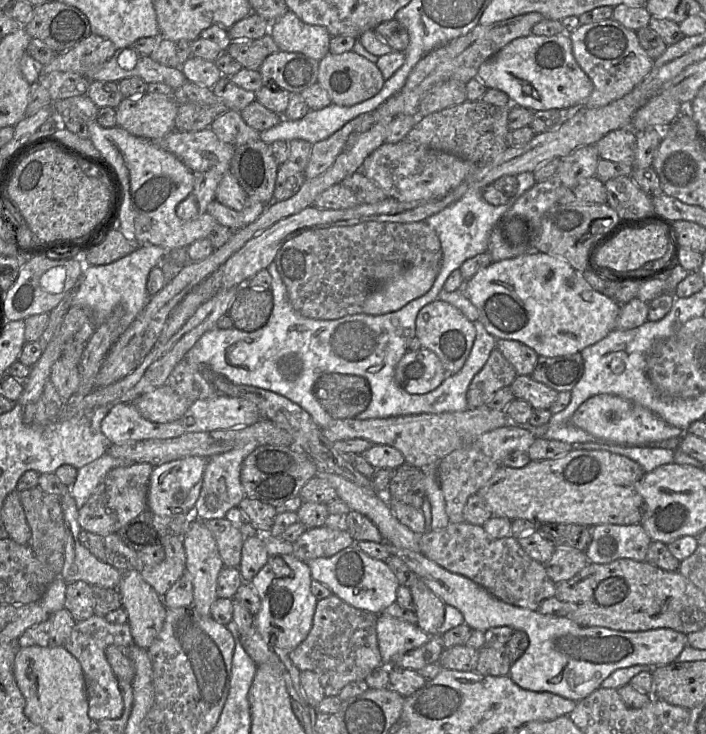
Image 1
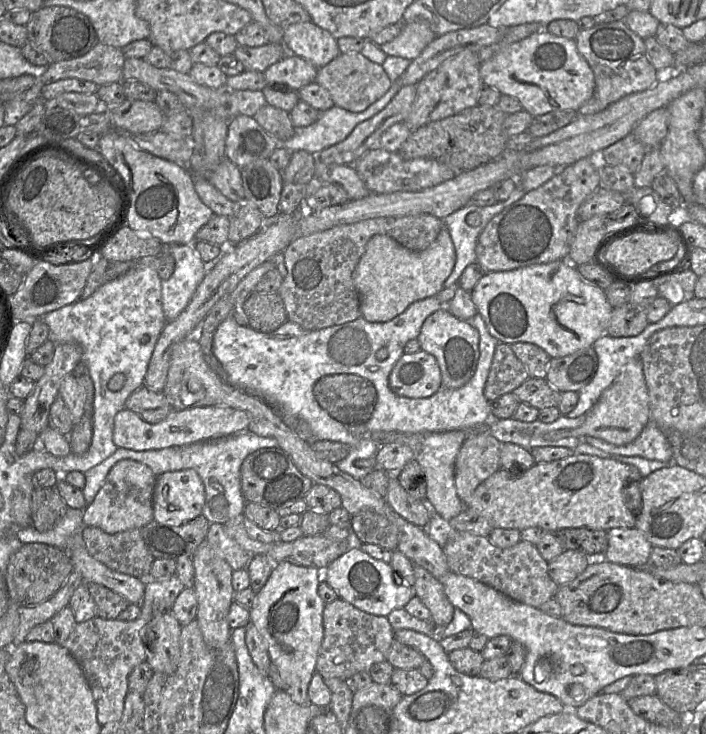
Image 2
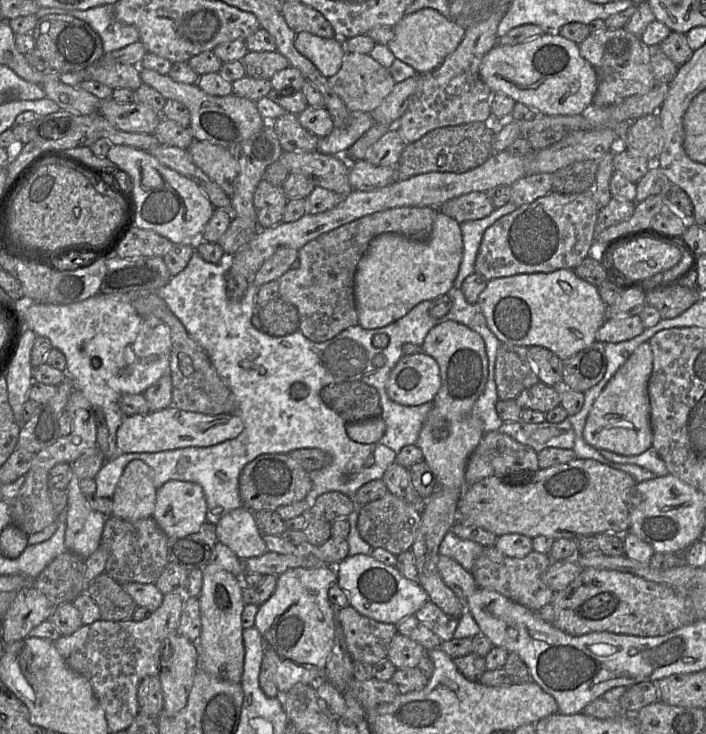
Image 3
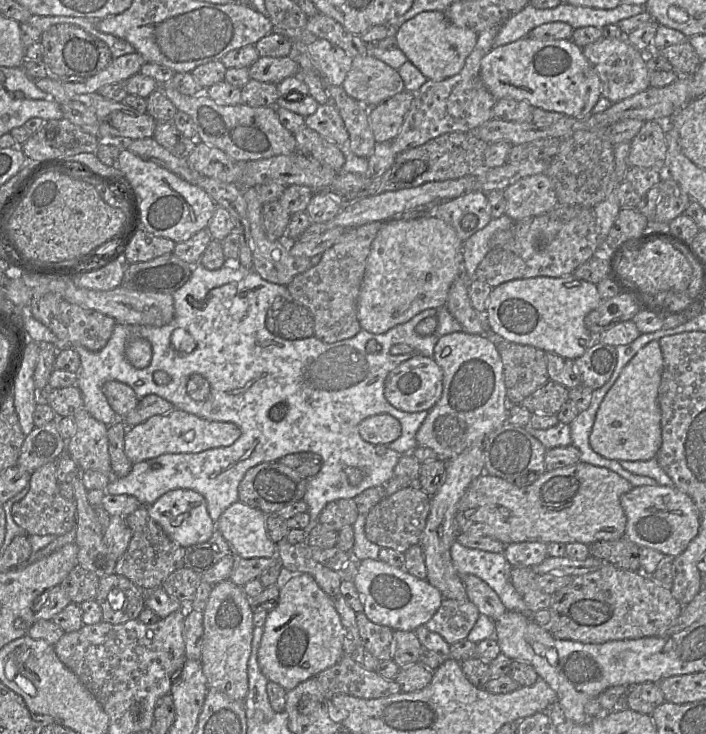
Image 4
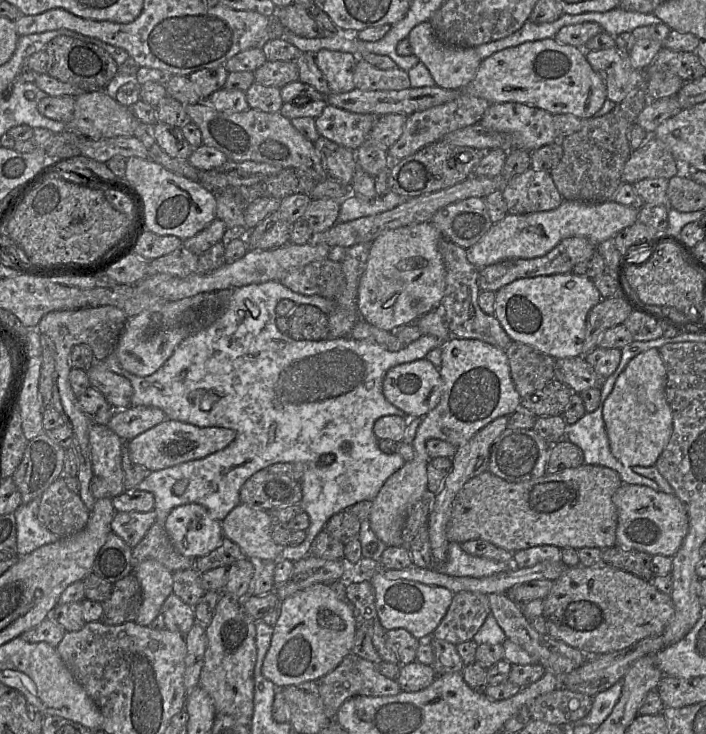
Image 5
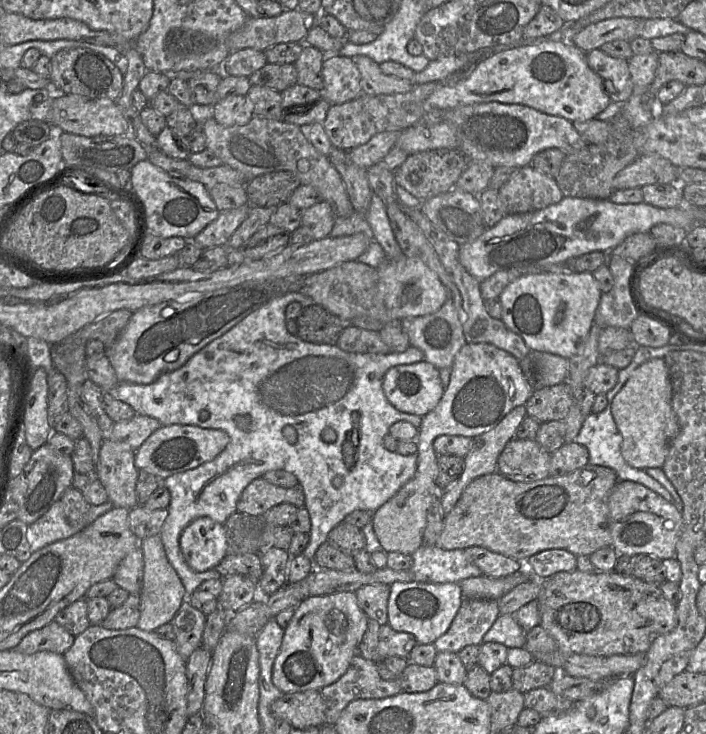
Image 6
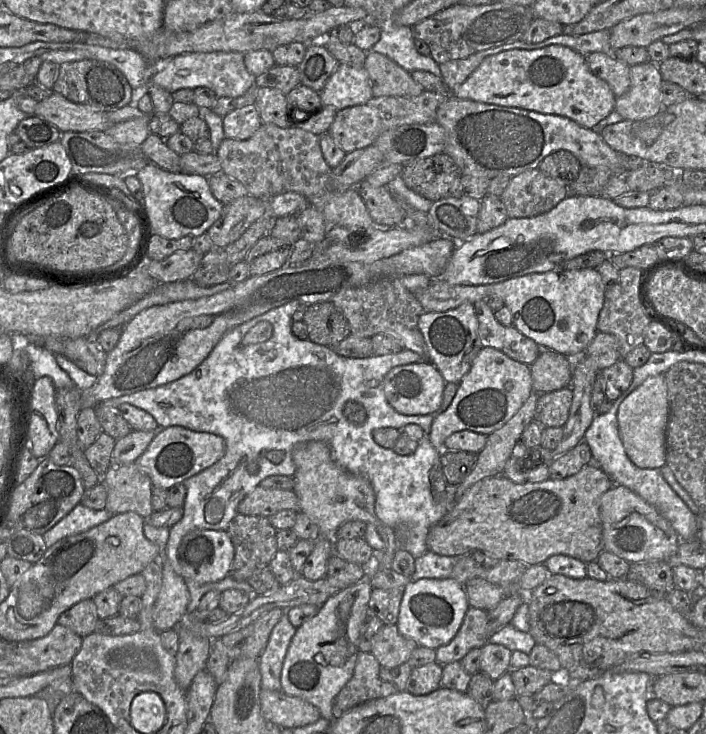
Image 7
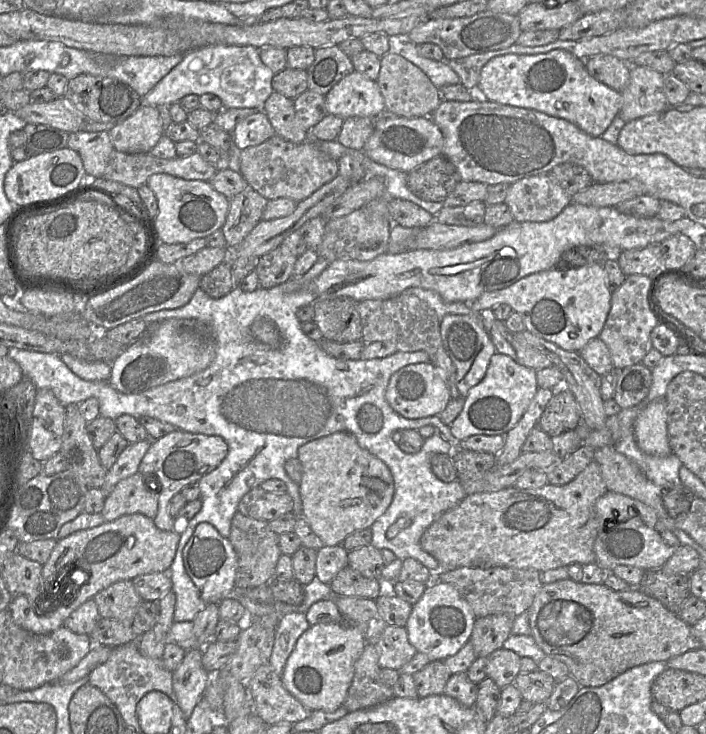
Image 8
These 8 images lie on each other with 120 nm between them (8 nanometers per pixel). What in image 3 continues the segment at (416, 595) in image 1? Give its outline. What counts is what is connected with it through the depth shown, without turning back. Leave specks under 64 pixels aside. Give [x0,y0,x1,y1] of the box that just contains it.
[410,488,466,619]

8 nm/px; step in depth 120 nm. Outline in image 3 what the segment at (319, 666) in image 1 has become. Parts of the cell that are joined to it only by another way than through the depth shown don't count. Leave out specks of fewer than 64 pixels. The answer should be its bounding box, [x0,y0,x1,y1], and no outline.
[337,605,398,665]

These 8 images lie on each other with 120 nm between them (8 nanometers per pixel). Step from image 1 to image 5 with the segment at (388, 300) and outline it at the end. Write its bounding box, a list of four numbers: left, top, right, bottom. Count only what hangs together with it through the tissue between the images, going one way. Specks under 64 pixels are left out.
[358,221,445,331]

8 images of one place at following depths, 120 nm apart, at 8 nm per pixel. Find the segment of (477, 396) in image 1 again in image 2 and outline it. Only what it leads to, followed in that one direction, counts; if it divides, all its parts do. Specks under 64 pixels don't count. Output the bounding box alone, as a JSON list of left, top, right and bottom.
[484,343,529,402]

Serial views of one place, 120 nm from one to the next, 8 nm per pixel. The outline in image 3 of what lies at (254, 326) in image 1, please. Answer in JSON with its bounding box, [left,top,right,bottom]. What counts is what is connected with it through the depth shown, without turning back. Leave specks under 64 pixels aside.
[258,296,300,336]

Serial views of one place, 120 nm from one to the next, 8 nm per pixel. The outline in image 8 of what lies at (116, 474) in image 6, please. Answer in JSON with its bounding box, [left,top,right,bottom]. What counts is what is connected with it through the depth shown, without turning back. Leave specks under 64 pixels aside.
[101,472,159,522]

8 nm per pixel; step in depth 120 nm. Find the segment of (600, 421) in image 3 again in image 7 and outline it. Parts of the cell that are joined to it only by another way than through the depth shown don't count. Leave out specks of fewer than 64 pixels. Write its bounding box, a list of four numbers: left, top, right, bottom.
[617,374,670,469]

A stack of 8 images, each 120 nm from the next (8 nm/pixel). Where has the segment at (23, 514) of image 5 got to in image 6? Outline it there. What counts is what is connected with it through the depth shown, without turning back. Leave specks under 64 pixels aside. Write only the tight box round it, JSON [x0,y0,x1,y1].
[26,501,113,552]

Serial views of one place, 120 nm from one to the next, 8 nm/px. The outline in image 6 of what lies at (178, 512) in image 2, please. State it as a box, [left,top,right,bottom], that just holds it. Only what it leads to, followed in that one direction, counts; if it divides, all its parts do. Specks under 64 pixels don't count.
[180,518,227,572]

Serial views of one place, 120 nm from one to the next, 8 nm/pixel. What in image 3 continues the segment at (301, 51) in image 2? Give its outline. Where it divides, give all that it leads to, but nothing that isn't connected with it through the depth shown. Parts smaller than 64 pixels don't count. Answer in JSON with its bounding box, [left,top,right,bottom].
[294,31,347,78]

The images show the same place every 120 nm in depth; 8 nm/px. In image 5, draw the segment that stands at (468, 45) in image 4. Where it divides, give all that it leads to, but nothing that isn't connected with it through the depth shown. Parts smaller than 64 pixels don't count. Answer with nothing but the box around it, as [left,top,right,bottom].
[407,21,481,89]

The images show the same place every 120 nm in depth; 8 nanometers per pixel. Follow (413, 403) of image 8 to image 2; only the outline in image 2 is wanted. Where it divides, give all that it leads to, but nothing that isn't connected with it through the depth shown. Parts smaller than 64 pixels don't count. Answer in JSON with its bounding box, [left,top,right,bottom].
[389,350,442,398]

